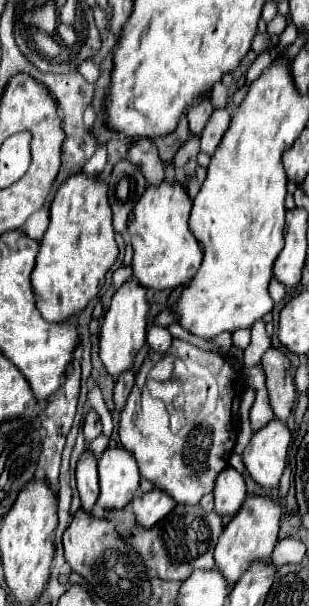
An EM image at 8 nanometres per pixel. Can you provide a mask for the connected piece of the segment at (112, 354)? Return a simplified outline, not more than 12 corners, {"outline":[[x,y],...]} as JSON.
{"outline":[[134,278],[112,296],[100,360],[114,378],[146,342],[146,288]]}

